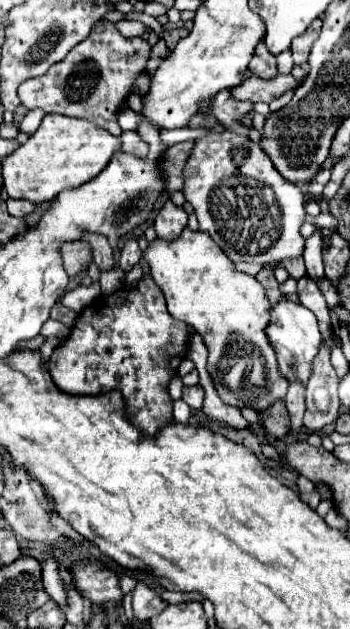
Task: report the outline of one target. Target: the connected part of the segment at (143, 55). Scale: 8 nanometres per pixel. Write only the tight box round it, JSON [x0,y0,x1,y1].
[18,20,150,136]

